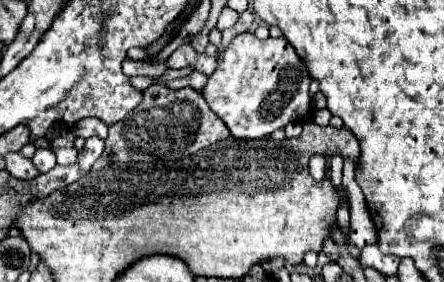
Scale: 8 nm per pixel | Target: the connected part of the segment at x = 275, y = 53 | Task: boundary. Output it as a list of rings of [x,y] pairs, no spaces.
[[[246,31],[236,35],[226,47],[202,95],[236,139],[262,139],[288,123],[302,123],[310,117],[310,83],[306,65],[300,63],[300,57],[284,37],[260,41],[254,33]]]

